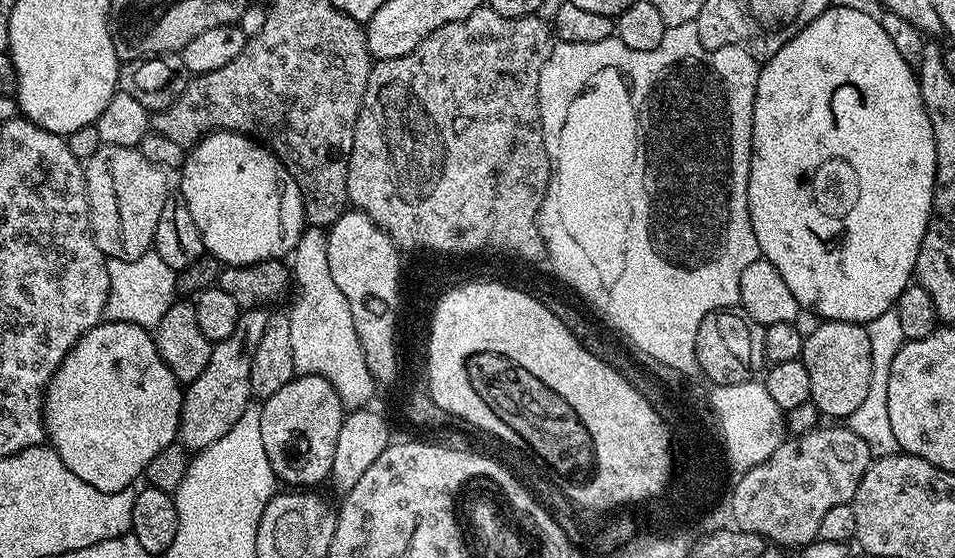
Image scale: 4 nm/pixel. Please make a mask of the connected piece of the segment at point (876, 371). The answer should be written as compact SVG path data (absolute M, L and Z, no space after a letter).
M893 308L886 314L880 314L878 318L872 319L868 325L867 338L870 340L871 352L871 378L870 390L872 394L866 392L865 401L862 402L862 410L854 410L854 414L848 418L848 426L852 432L862 437L868 443L873 455L877 457L894 456L901 453L898 440L894 438L894 430L890 427L889 410L887 409L887 383L890 376L890 365L894 360L894 355L901 348L905 341L902 334L902 326L899 325L898 314Z

